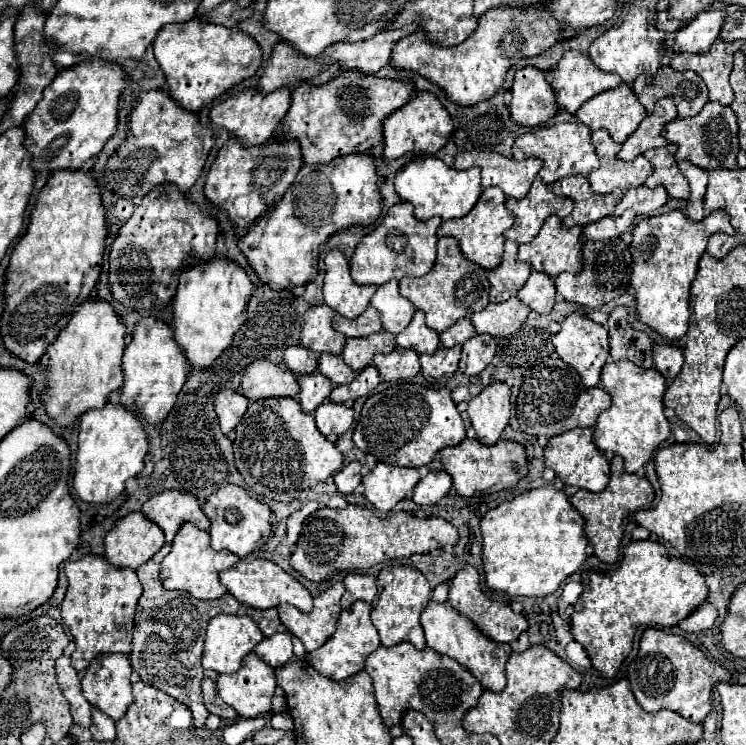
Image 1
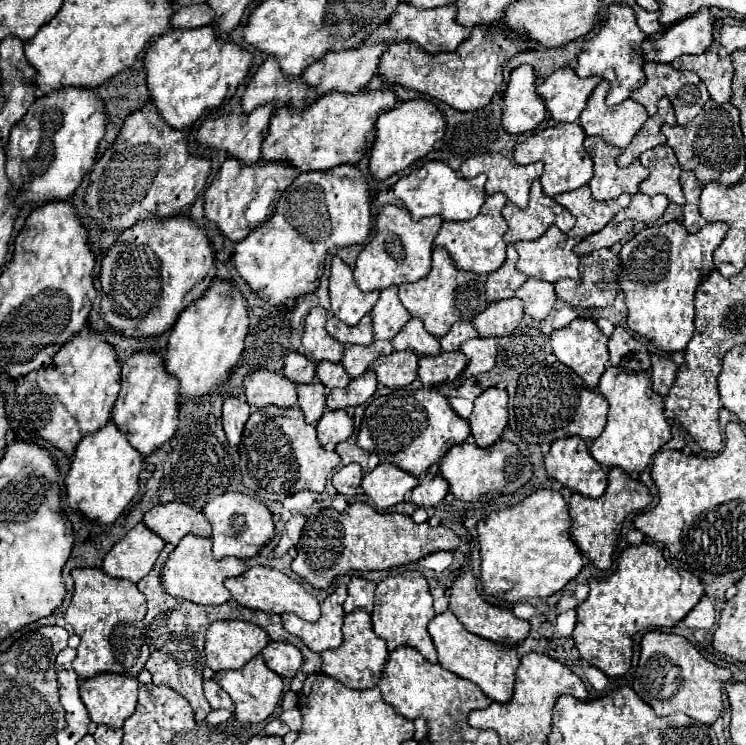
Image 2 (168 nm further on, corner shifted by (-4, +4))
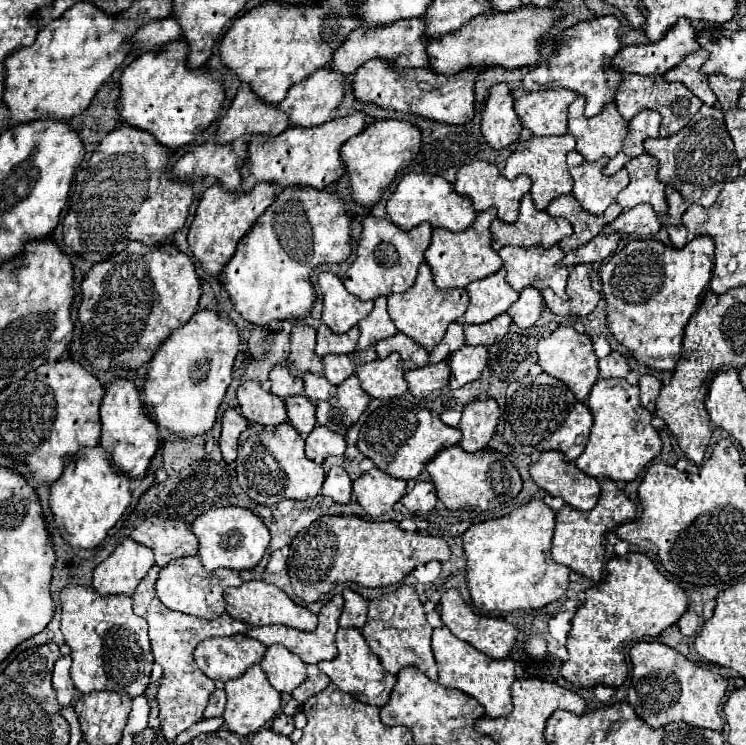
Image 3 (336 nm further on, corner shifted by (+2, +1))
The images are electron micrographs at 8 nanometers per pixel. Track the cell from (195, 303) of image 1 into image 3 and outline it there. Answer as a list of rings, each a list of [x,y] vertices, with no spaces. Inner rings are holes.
[[[210,310],[196,312],[190,322],[170,334],[146,366],[144,406],[152,420],[178,440],[208,434],[216,422],[216,412],[224,400],[226,388],[232,382],[238,344],[240,336],[236,326]]]

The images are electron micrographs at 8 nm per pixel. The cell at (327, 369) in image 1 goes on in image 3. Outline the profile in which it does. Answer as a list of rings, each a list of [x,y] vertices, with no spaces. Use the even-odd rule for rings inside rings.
[[[304,374],[304,396],[310,402],[318,402],[318,400],[326,400],[332,398],[336,394],[336,386],[330,384],[324,376],[316,376],[316,374]]]

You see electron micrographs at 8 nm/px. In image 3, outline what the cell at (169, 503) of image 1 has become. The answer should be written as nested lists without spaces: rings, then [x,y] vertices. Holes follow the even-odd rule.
[[[158,516],[148,518],[130,534],[130,538],[148,546],[160,568],[164,568],[170,560],[198,554],[198,538],[188,524],[178,520],[164,520]]]

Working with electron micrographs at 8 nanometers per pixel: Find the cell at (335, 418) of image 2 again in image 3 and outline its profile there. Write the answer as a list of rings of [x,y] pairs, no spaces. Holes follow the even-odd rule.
[[[316,426],[306,438],[306,456],[316,464],[322,464],[326,456],[342,456],[346,440],[338,432],[330,432],[324,426]]]

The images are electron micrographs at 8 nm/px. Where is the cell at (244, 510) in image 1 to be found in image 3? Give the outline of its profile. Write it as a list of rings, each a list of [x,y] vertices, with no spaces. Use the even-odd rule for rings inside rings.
[[[232,506],[214,508],[198,516],[192,524],[192,532],[200,542],[198,556],[206,572],[214,572],[218,568],[250,570],[262,560],[266,546],[270,542],[270,532],[256,514],[252,514],[246,508],[232,508]]]

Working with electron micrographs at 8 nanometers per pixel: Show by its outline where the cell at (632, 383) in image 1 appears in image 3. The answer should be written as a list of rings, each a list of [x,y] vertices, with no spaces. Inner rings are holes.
[[[598,380],[588,396],[588,408],[594,416],[594,426],[590,430],[590,436],[588,436],[588,444],[584,448],[584,452],[578,456],[576,460],[576,466],[588,474],[588,476],[604,476],[604,478],[610,478],[614,482],[632,482],[662,450],[662,440],[658,436],[658,432],[652,428],[650,420],[652,420],[652,414],[640,406],[640,400],[638,400],[638,394],[640,394],[640,388],[638,386],[630,386],[626,380]]]

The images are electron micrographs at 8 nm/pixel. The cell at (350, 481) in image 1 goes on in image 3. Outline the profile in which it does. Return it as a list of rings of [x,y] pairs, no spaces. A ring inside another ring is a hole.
[[[334,466],[326,474],[322,496],[330,496],[338,504],[348,504],[352,500],[352,480],[340,466]]]

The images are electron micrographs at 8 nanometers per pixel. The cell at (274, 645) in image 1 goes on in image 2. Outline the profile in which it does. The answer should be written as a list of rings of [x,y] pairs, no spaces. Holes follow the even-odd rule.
[[[270,641],[264,651],[262,657],[266,661],[266,665],[278,673],[280,677],[292,679],[296,675],[296,671],[302,665],[302,653],[298,647],[290,645],[290,643],[280,643],[280,641]]]

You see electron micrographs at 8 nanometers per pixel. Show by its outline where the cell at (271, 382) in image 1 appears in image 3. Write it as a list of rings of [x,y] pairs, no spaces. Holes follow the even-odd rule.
[[[244,382],[238,388],[238,402],[240,402],[238,406],[240,414],[250,424],[278,426],[288,420],[284,402],[278,396],[262,390],[258,382]]]

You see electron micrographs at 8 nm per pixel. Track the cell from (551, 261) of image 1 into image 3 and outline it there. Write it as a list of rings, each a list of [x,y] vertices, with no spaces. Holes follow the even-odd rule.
[[[506,246],[498,250],[504,268],[506,268],[506,282],[516,290],[524,290],[526,286],[534,286],[538,290],[552,288],[562,300],[568,296],[564,294],[566,280],[570,270],[566,266],[560,266],[560,260],[564,258],[564,252],[554,248],[518,248],[518,246]]]

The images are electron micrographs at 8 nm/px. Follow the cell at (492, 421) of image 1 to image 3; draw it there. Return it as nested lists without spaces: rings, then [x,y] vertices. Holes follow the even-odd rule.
[[[474,400],[462,410],[462,418],[458,428],[462,430],[460,448],[464,452],[478,452],[484,450],[490,438],[496,432],[496,424],[500,418],[500,408],[496,400]]]

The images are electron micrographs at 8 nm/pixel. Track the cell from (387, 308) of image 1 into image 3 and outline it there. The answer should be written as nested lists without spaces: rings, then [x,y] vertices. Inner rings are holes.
[[[384,296],[374,300],[374,310],[358,324],[358,328],[360,328],[360,338],[358,338],[356,350],[370,348],[376,342],[396,334],[396,326],[392,324],[392,320],[386,312],[386,298]]]

